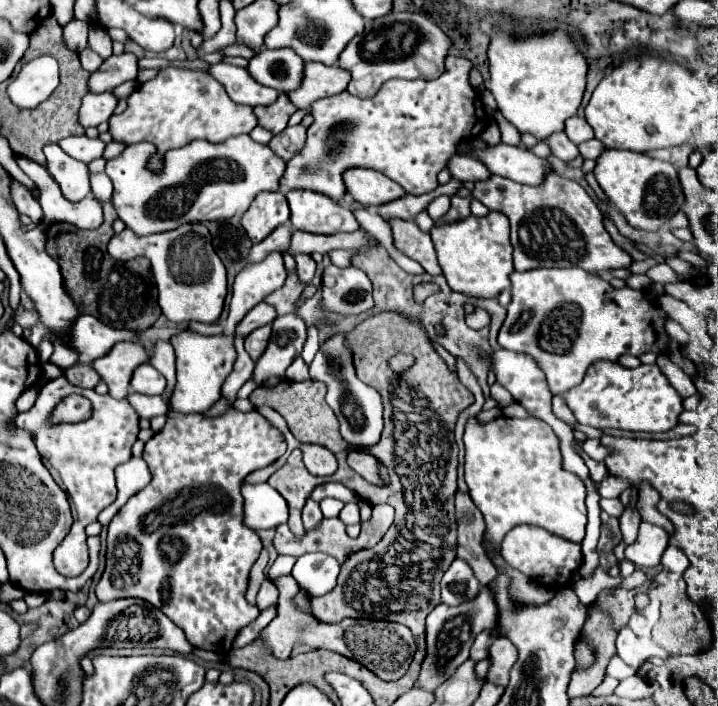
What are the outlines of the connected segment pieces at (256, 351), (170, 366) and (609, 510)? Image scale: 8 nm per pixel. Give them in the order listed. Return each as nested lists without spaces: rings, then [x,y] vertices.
[[[264,325],[246,337],[246,351],[254,361],[258,361],[264,349],[268,347],[268,337],[270,337],[270,325]]]
[[[160,341],[160,343],[154,347],[154,351],[152,351],[148,363],[150,363],[154,369],[158,369],[158,371],[166,377],[166,381],[168,381],[166,391],[172,391],[172,385],[176,385],[176,367],[174,367],[176,355],[174,355],[172,345]]]
[[[601,499],[599,505],[602,511],[616,518],[619,518],[625,510],[619,499]]]

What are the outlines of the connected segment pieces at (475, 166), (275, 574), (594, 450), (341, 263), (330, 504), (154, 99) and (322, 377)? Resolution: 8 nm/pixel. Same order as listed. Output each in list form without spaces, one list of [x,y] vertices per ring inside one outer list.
[[[452,155],[446,163],[446,169],[450,171],[452,179],[458,181],[480,181],[480,179],[488,179],[490,171],[476,159],[470,155]]]
[[[278,555],[278,559],[276,559],[276,561],[272,563],[272,567],[270,567],[270,579],[276,581],[276,579],[280,579],[280,577],[284,577],[284,575],[290,575],[294,563],[296,563],[296,557]]]
[[[586,439],[586,441],[582,443],[582,449],[584,449],[592,459],[596,459],[596,461],[604,461],[604,459],[608,457],[608,447],[604,447],[604,445],[600,443],[600,439]]]
[[[334,249],[334,251],[328,251],[328,257],[330,261],[336,265],[336,267],[350,267],[352,265],[352,257],[356,255],[358,251],[342,251],[342,249]]]
[[[322,499],[320,501],[320,509],[322,509],[322,513],[324,513],[324,517],[338,517],[338,513],[342,511],[342,507],[344,507],[344,503],[340,503],[338,499]]]
[[[160,69],[158,75],[128,97],[128,109],[120,115],[112,115],[110,133],[114,141],[124,141],[128,145],[148,141],[158,147],[158,151],[170,151],[184,147],[190,141],[206,139],[210,143],[220,143],[224,139],[250,133],[256,127],[256,117],[252,107],[238,105],[228,99],[224,87],[212,79],[212,75],[202,71]]]
[[[336,333],[330,339],[320,343],[320,349],[309,364],[309,376],[314,381],[326,383],[326,403],[332,407],[340,421],[340,433],[352,447],[372,447],[378,443],[382,433],[382,401],[370,399],[370,387],[362,385],[356,377],[356,369],[352,363],[352,351],[346,343],[344,333]]]

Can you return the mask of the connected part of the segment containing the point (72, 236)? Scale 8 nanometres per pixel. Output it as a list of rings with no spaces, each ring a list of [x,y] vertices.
[[[106,201],[104,225],[92,231],[72,227],[72,223],[54,223],[46,227],[46,253],[60,263],[68,293],[80,307],[80,313],[90,313],[106,325],[118,329],[144,331],[160,317],[158,291],[146,257],[116,261],[108,255],[106,245],[114,235],[112,223],[118,219],[112,201]]]

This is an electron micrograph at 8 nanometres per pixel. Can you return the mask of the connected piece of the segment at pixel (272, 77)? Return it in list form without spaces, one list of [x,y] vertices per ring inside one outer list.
[[[262,49],[248,63],[250,75],[278,93],[300,87],[304,77],[304,61],[292,49]]]

